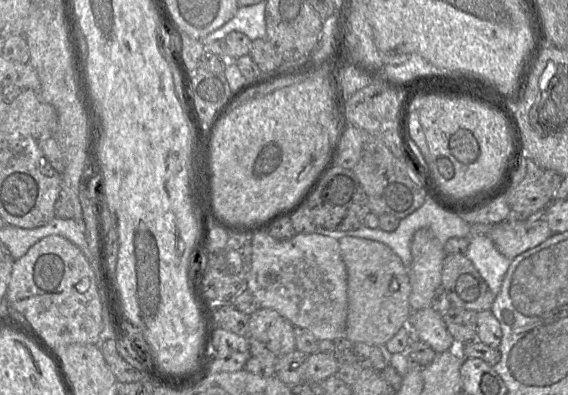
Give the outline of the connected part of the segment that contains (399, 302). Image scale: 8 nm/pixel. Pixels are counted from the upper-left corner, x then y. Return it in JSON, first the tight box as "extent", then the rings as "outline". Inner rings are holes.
{"extent":[338,236,411,346],"outline":[[[344,236],[338,242],[347,271],[346,338],[353,343],[362,342],[375,346],[386,344],[401,327],[408,324],[411,314],[409,270],[404,267],[400,257],[382,242],[353,236]]]}

